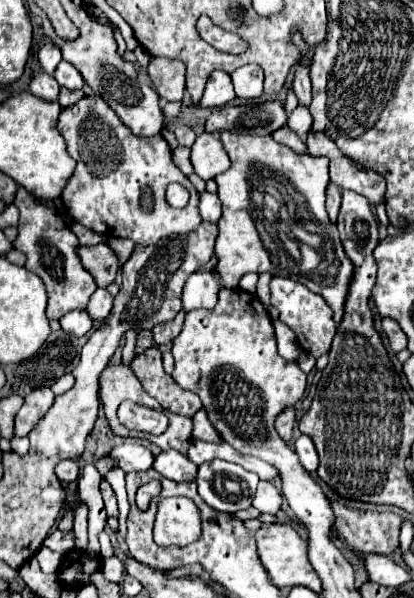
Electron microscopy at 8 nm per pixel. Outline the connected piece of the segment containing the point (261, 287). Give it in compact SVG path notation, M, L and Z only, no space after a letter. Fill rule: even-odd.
M268 272L260 274L260 278L258 278L258 290L256 290L256 296L262 300L262 304L266 308L270 306L270 280L272 280L272 276Z

